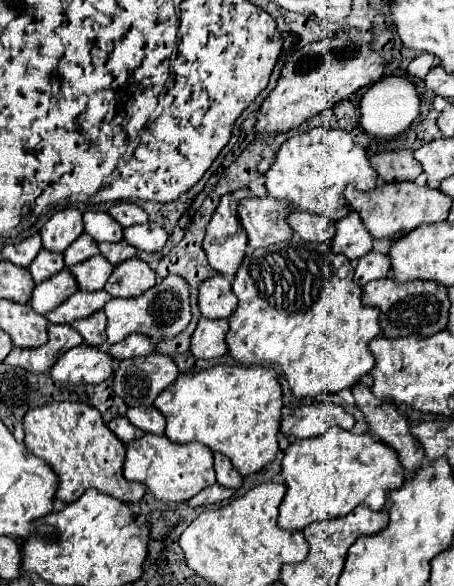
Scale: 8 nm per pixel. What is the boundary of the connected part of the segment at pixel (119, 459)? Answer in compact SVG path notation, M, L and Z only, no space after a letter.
M52 402L48 406L32 408L24 416L24 432L26 448L56 472L60 480L56 498L64 504L78 500L88 488L96 488L124 504L140 502L144 498L144 484L128 482L122 474L126 446L102 422L102 416L96 408L74 402Z

